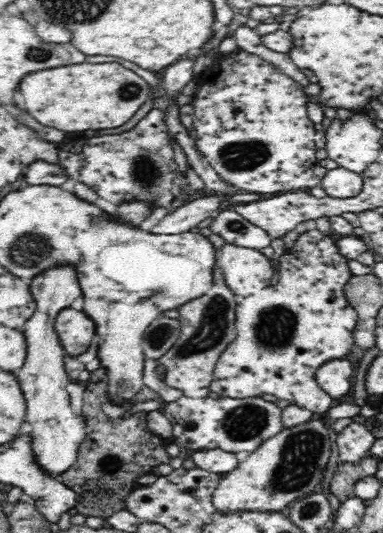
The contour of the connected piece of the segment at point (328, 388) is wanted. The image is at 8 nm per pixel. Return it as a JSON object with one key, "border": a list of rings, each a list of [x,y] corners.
{"border":[[[345,357],[327,360],[316,369],[317,384],[332,398],[339,398],[353,390],[354,372]]]}

